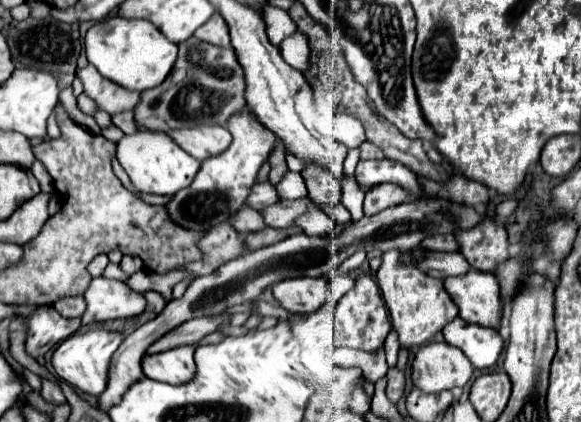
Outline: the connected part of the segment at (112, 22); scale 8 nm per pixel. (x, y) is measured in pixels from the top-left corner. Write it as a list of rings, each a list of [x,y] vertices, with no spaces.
[[[110,17],[90,27],[84,47],[88,61],[100,71],[102,77],[130,91],[144,91],[160,85],[174,67],[178,55],[178,45],[168,41],[150,21],[124,17]]]

